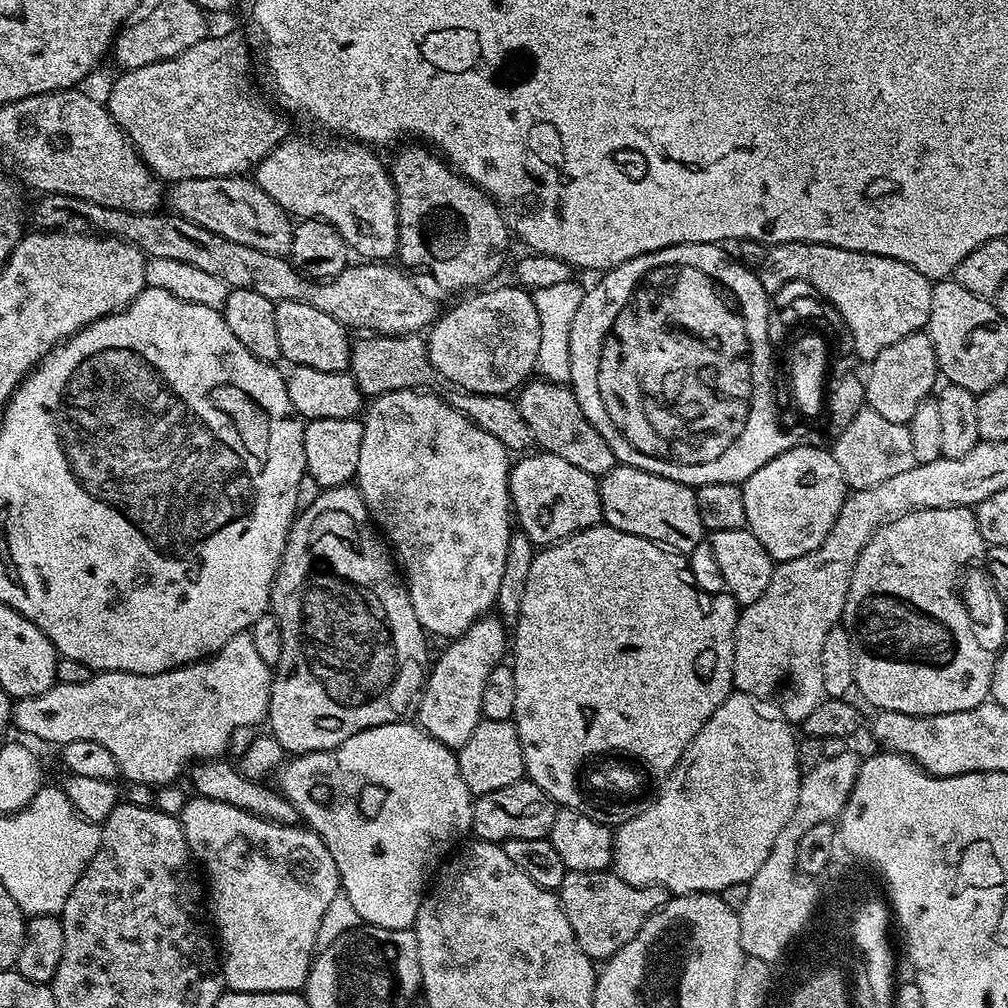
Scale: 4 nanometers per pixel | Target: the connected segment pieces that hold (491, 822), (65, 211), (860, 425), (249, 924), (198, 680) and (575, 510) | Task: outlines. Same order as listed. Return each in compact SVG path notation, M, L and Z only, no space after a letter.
M525 778L510 786L502 786L502 790L490 790L490 794L473 799L471 835L499 845L510 838L542 840L551 833L557 811L558 805L538 785Z
M44 194L39 199L30 208L30 220L36 223L33 225L37 229L56 230L61 227L63 216L77 216L89 224L87 227L93 233L129 240L145 257L190 262L190 266L198 266L198 270L206 270L206 274L222 278L229 289L254 290L262 294L262 298L270 298L274 302L289 300L313 304L322 310L322 314L330 314L330 318L349 330L364 328L360 330L368 334L411 336L423 333L438 316L435 302L408 277L411 275L403 267L392 262L356 262L332 280L313 282L283 255L254 250L254 246L242 246L242 242L230 242L230 238L222 238L222 234L214 234L186 218L167 211L164 213L164 210L127 212L55 194Z
M867 406L854 414L854 422L850 422L844 432L835 433L834 439L836 445L831 445L830 448L832 457L842 470L845 485L852 490L866 490L870 486L878 486L878 482L895 478L917 464L908 425L890 422Z
M197 794L185 799L184 808L179 812L178 819L186 834L188 848L198 861L202 872L202 867L204 867L206 892L210 897L210 920L214 925L219 947L222 949L222 975L225 985L234 992L300 992L309 970L312 969L314 953L317 951L318 925L322 922L322 914L326 914L330 902L334 902L334 898L341 891L338 866L334 866L334 858L330 858L330 850L326 850L320 835L307 826L275 824L258 818L238 806L230 806L226 802L218 802Z
M239 632L214 655L162 674L96 672L90 682L75 686L55 684L46 690L46 694L32 696L29 700L16 700L14 724L22 731L57 746L75 740L102 742L102 746L114 754L121 777L125 776L136 784L175 785L179 776L183 777L197 762L223 757L232 735L239 728L252 728L267 717L272 674L273 669L262 662L251 635Z
M543 450L521 455L517 460L520 461L511 465L508 474L510 508L519 531L528 535L533 545L556 544L575 532L601 523L602 502L597 477L578 470L578 466L558 458L558 454Z

